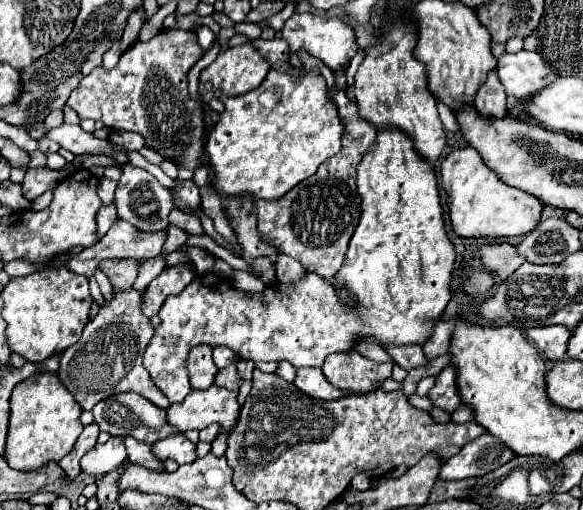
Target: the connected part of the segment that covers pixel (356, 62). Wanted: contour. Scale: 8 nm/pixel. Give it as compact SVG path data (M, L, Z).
M358 52L355 57L350 61L346 75L347 75L347 85L349 87L353 86L352 81L354 80L354 77L356 75L356 72L359 68L359 65L361 64L362 60L364 58L364 54L362 52Z

